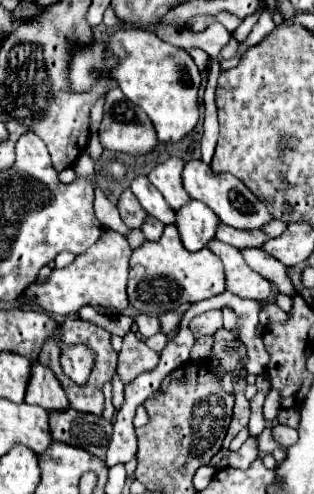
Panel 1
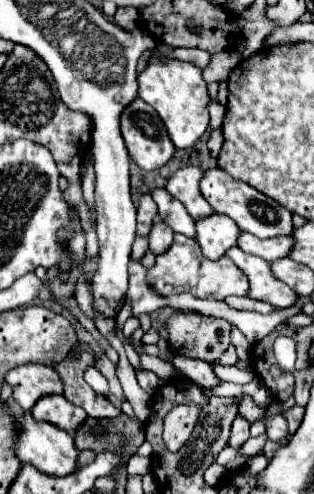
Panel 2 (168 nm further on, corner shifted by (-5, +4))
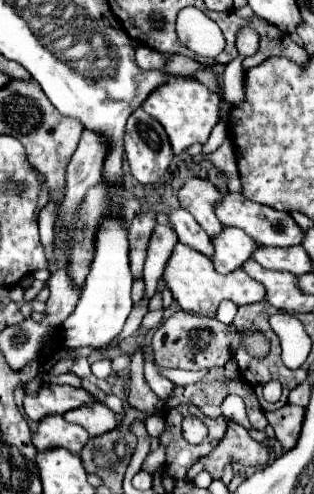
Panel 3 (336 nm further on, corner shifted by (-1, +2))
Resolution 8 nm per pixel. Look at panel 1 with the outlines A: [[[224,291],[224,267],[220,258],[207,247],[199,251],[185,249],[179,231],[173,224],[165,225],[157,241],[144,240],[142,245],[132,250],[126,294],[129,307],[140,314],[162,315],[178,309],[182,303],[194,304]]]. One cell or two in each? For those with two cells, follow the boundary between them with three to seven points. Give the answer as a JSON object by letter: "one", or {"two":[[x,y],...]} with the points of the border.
{"A":"one"}

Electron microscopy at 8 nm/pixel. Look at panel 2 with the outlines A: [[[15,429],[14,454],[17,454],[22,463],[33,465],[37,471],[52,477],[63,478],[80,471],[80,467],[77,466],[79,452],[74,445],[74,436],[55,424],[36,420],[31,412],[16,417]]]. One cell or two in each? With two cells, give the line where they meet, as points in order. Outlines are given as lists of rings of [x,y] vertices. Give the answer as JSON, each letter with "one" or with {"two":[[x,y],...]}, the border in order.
{"A":"one"}

